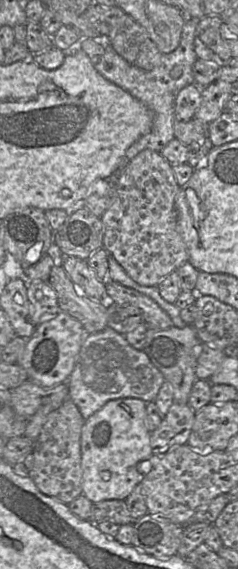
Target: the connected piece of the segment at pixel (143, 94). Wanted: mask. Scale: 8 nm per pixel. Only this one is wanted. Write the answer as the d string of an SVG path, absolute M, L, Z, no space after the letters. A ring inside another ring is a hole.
M188 18L182 29L181 39L178 47L164 54L156 66L151 71L145 71L136 66L129 64L124 60L110 45L106 44L106 49L100 60L94 65L96 70L107 80L121 87L136 99L141 101L153 114L153 124L149 133L140 137L126 151L121 159L118 167L108 177L108 184L117 185L117 182L130 161L141 151L150 149L155 152L161 150L173 139L174 136L174 120L175 120L175 98L180 90L190 84L195 84L193 76L193 66L198 57L194 50L195 31L200 19ZM174 66L182 66L182 75L173 79L170 75Z

